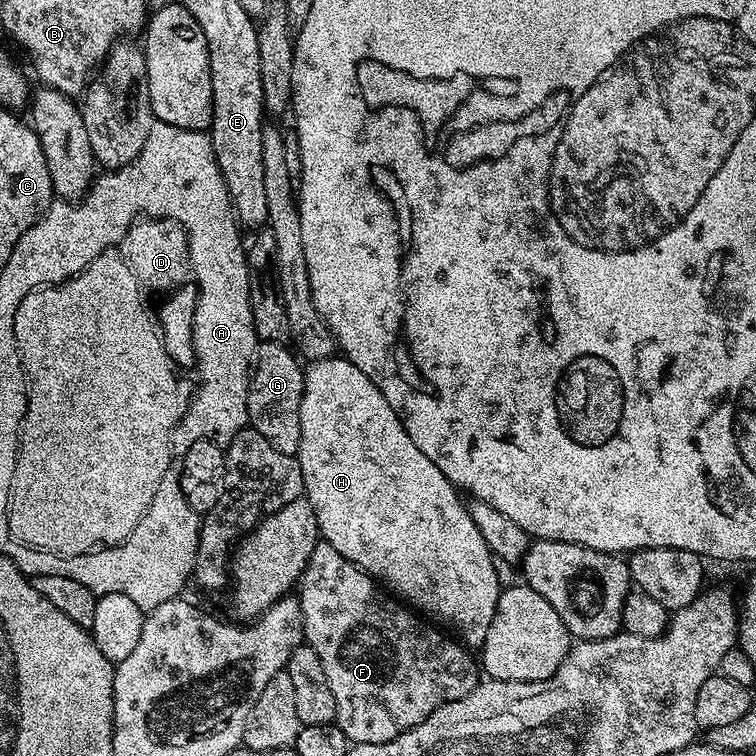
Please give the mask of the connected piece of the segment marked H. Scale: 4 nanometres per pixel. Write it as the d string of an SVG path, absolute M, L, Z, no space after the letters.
M333 354L327 356L325 360L314 360L304 368L298 459L304 483L302 496L303 499L310 502L310 506L314 506L314 514L318 518L323 543L334 546L334 550L338 550L338 554L342 554L342 558L356 564L373 580L383 585L389 593L395 594L401 601L411 605L413 609L419 610L421 613L429 612L430 615L452 624L453 630L451 629L451 631L469 649L483 649L486 642L486 630L490 630L490 622L494 622L494 610L498 606L498 598L502 591L500 576L496 573L497 561L486 546L486 538L482 538L482 534L478 534L478 526L474 526L474 518L468 513L465 501L460 501L462 496L456 485L444 477L442 470L438 470L438 466L434 466L434 462L430 462L430 458L426 458L426 454L422 454L422 450L418 450L418 446L414 446L414 438L410 438L410 434L406 434L398 414L394 414L394 410L390 406L390 402L386 402L382 390L378 390L378 386L374 386L374 382L370 382L370 378L366 378L366 374L362 374L362 370L358 370L358 366L354 366L349 360L344 359L343 355Z

